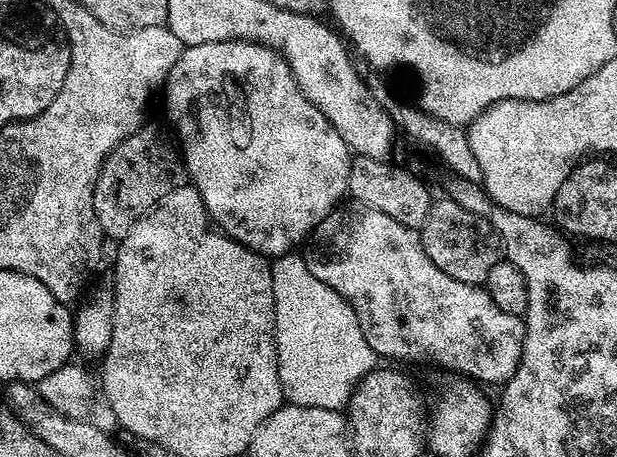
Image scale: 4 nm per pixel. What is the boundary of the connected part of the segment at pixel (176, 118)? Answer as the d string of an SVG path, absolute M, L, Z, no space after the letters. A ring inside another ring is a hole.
M236 39L185 47L164 81L164 91L165 111L177 130L188 178L203 197L210 220L237 243L266 257L288 255L346 198L351 148L297 88L291 69L272 48Z

